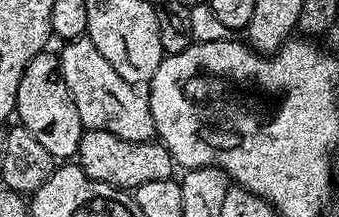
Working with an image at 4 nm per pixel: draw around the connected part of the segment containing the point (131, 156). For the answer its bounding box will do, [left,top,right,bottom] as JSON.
[76,128,176,190]

